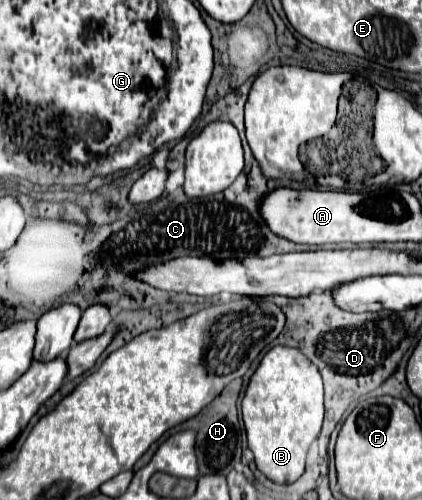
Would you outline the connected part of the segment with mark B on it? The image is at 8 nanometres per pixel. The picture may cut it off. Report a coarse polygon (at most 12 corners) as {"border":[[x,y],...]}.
{"border":[[274,346],[242,420],[256,468],[304,474],[324,418],[318,368]]}

